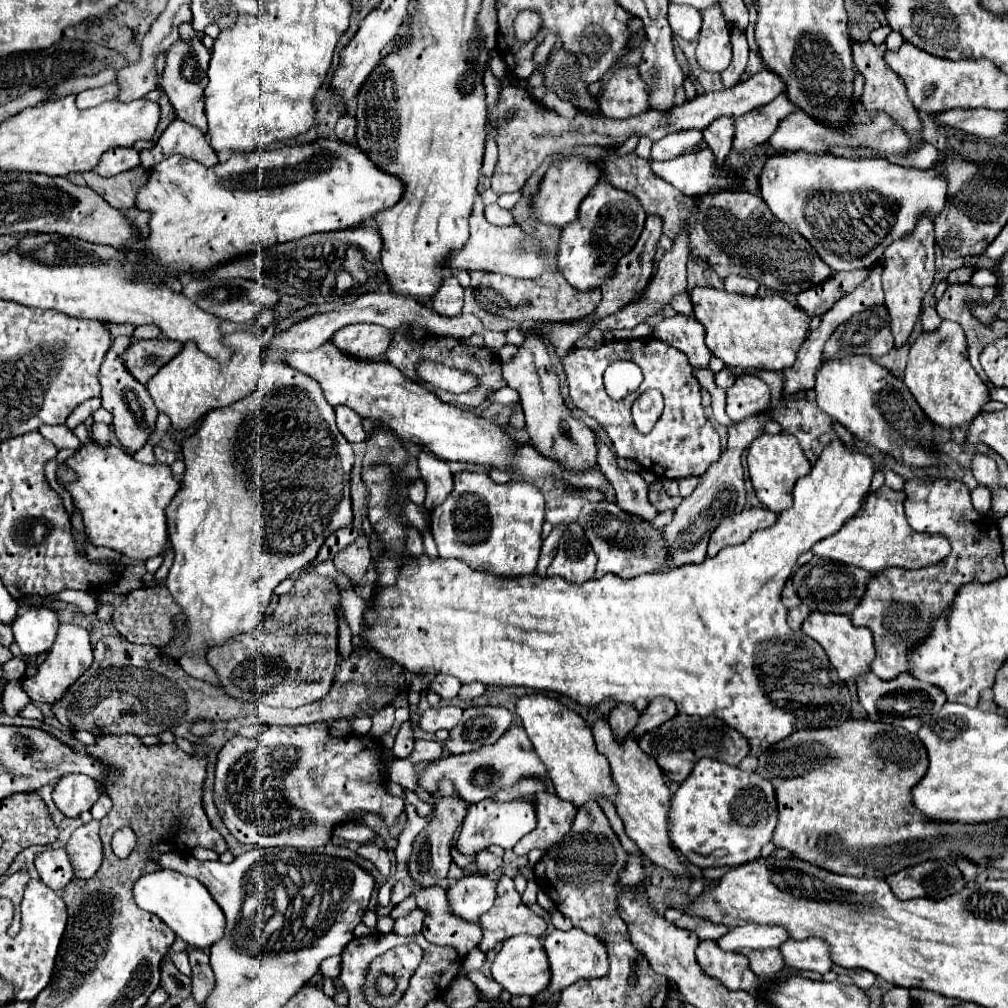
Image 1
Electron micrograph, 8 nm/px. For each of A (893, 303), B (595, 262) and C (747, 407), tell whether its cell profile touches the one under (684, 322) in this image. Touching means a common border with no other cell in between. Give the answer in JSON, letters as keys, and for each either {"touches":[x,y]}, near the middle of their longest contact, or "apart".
{"A":"apart","B":"apart","C":"apart"}

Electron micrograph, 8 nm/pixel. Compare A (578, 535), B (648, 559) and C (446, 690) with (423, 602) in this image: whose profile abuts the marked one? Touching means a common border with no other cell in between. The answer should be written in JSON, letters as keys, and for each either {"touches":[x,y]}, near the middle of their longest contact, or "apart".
{"A":{"touches":[568,580]},"B":{"touches":[630,578]},"C":{"touches":[448,674]}}

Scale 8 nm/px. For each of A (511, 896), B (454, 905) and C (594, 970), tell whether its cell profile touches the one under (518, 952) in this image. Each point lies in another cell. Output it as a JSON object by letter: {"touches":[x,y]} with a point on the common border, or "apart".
{"A":{"touches":[523,933]},"B":"apart","C":{"touches":[550,969]}}

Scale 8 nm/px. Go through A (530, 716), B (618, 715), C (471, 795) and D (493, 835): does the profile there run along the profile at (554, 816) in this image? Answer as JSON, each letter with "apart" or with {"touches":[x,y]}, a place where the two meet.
{"A":{"touches":[566,801]},"B":"apart","C":{"touches":[527,779]},"D":{"touches":[535,812]}}

